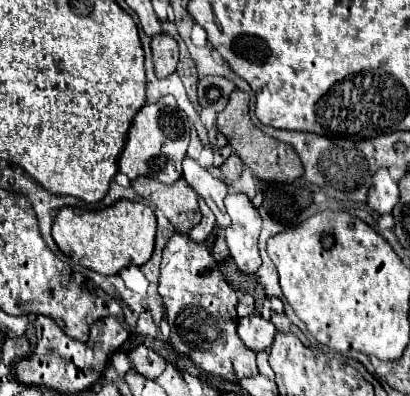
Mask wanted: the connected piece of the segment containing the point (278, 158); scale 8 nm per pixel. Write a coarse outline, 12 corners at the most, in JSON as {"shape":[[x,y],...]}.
{"shape":[[233,90],[217,130],[265,182],[303,174],[293,146],[263,134]]}

